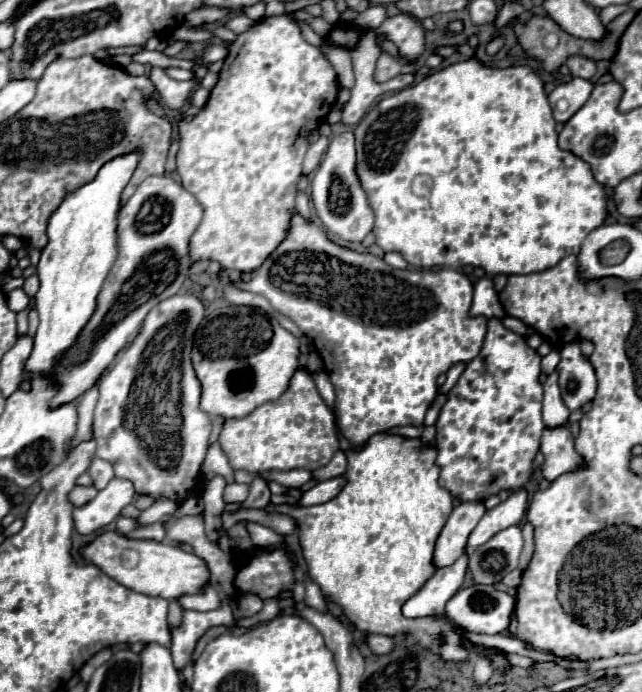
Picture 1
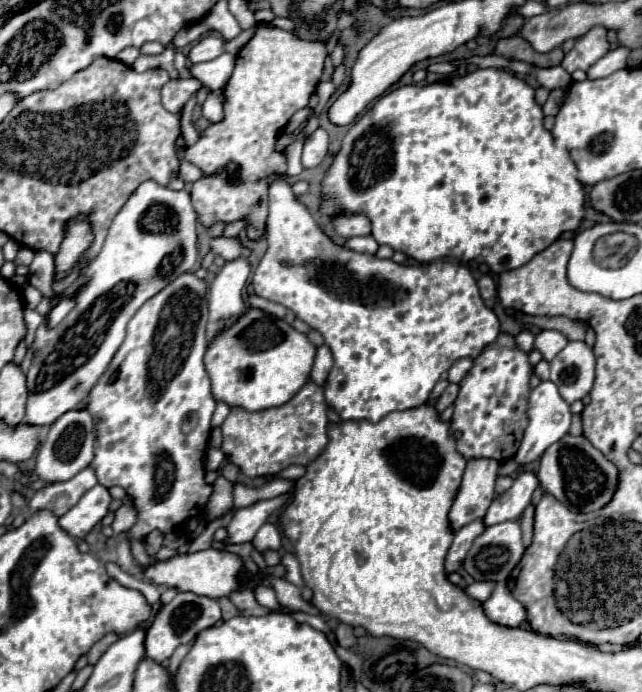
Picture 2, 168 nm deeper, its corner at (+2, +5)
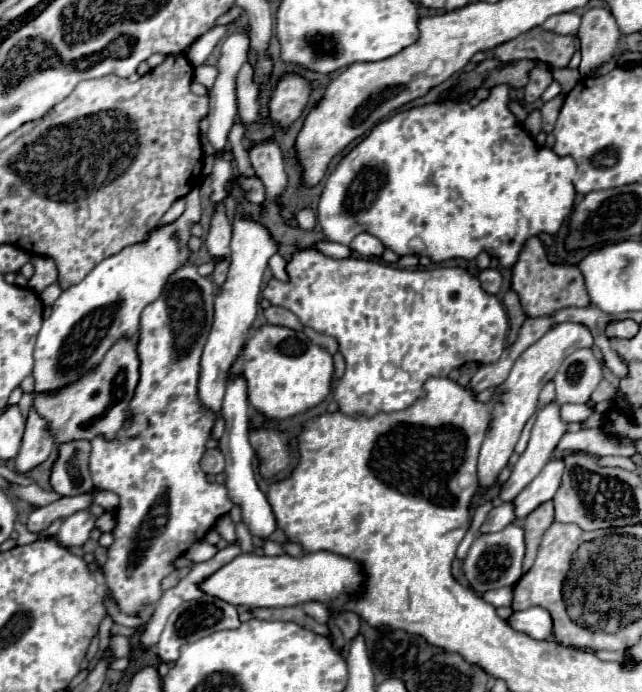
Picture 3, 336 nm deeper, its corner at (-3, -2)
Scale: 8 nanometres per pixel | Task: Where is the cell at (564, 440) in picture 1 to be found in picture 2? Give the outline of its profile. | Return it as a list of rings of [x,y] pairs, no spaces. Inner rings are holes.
[[[563,436],[555,444],[551,444],[545,454],[541,456],[539,464],[539,482],[543,494],[551,494],[557,498],[563,506],[567,506],[571,512],[597,512],[603,506],[607,506],[617,490],[619,472],[617,466],[603,456],[585,436]]]

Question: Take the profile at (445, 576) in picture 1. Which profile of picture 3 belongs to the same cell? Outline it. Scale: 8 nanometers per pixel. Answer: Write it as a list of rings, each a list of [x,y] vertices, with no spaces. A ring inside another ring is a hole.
[[[502,503],[500,507],[494,507],[488,513],[486,523],[480,527],[480,533],[496,533],[496,531],[502,531],[506,525],[510,525],[516,519],[512,509],[514,509],[512,503]]]

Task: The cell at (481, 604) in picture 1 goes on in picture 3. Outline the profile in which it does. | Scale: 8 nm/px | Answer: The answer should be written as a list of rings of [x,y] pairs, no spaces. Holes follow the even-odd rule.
[[[530,607],[524,611],[514,611],[506,623],[520,633],[530,635],[532,639],[548,639],[552,635],[550,613],[542,607]]]

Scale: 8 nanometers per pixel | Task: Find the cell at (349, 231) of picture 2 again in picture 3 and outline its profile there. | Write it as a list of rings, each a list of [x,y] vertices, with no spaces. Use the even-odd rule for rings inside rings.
[[[360,233],[352,239],[350,243],[350,249],[356,251],[360,257],[380,257],[382,251],[384,251],[384,245],[380,243],[380,239],[376,239],[374,235],[370,233]]]

